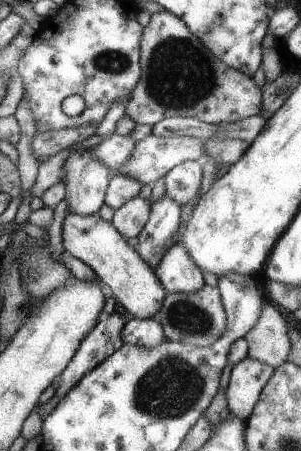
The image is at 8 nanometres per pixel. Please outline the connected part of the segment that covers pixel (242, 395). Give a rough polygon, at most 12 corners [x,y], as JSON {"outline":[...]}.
{"outline":[[247,356],[234,364],[228,412],[245,421],[272,366]]}

